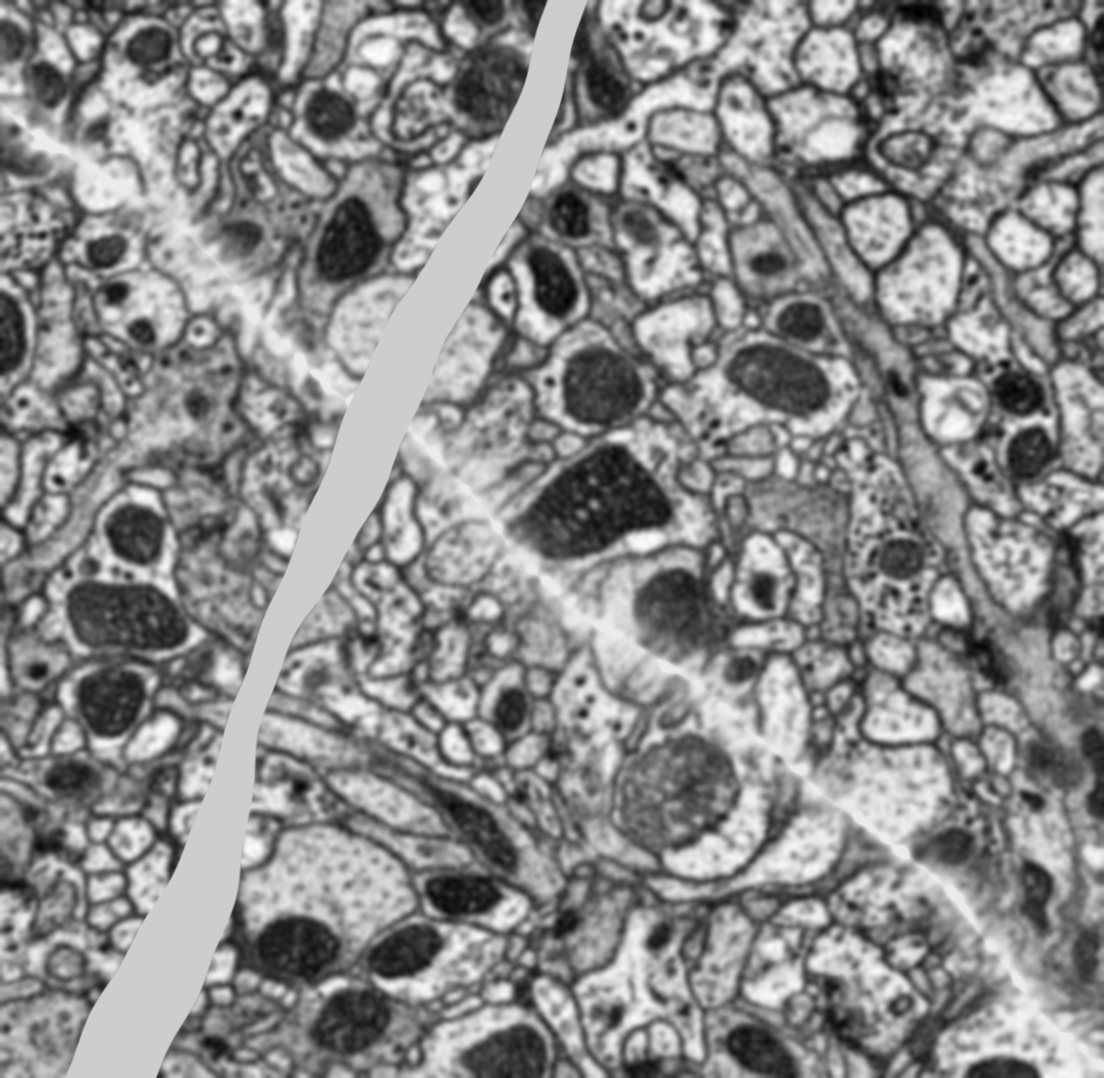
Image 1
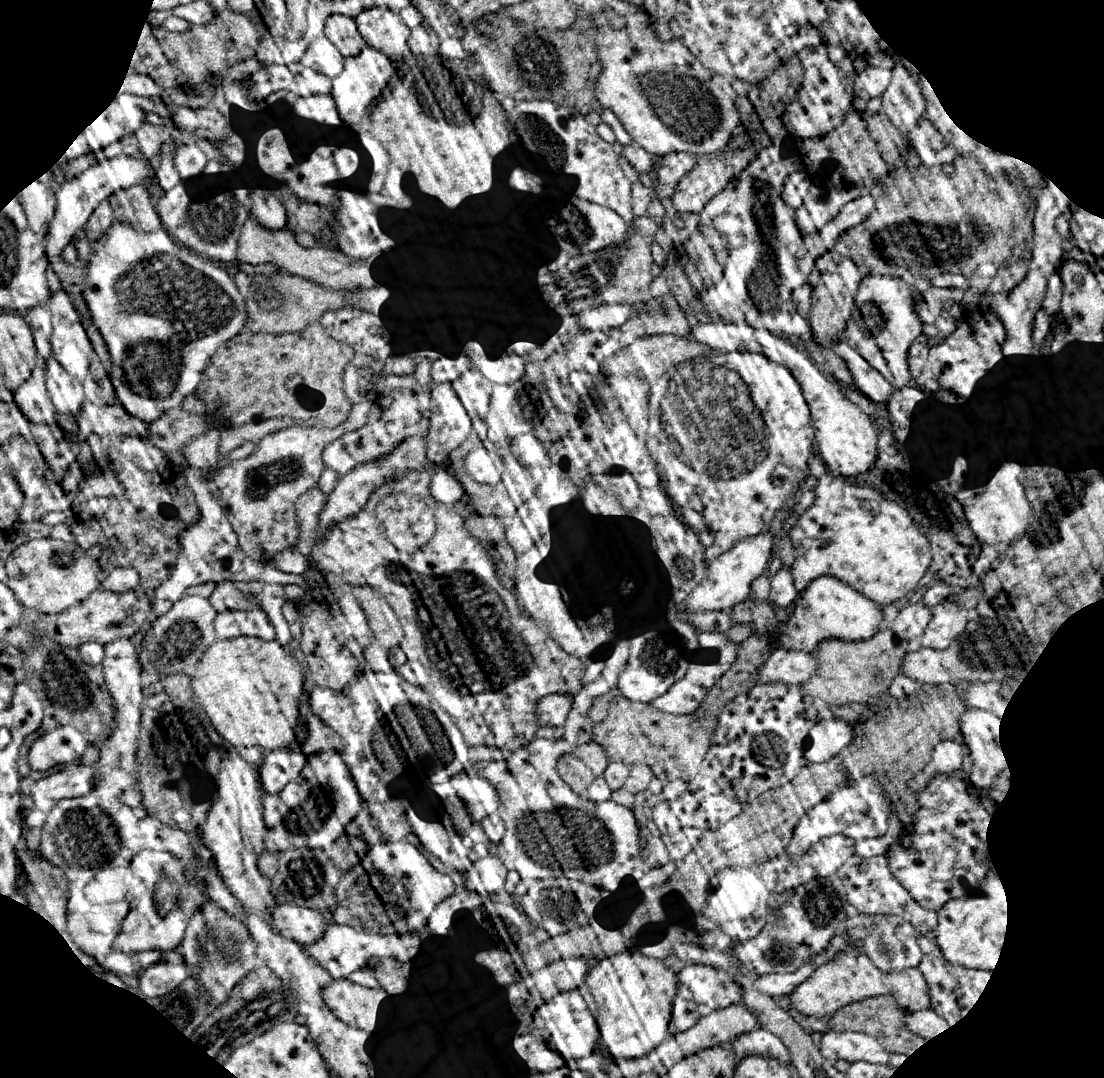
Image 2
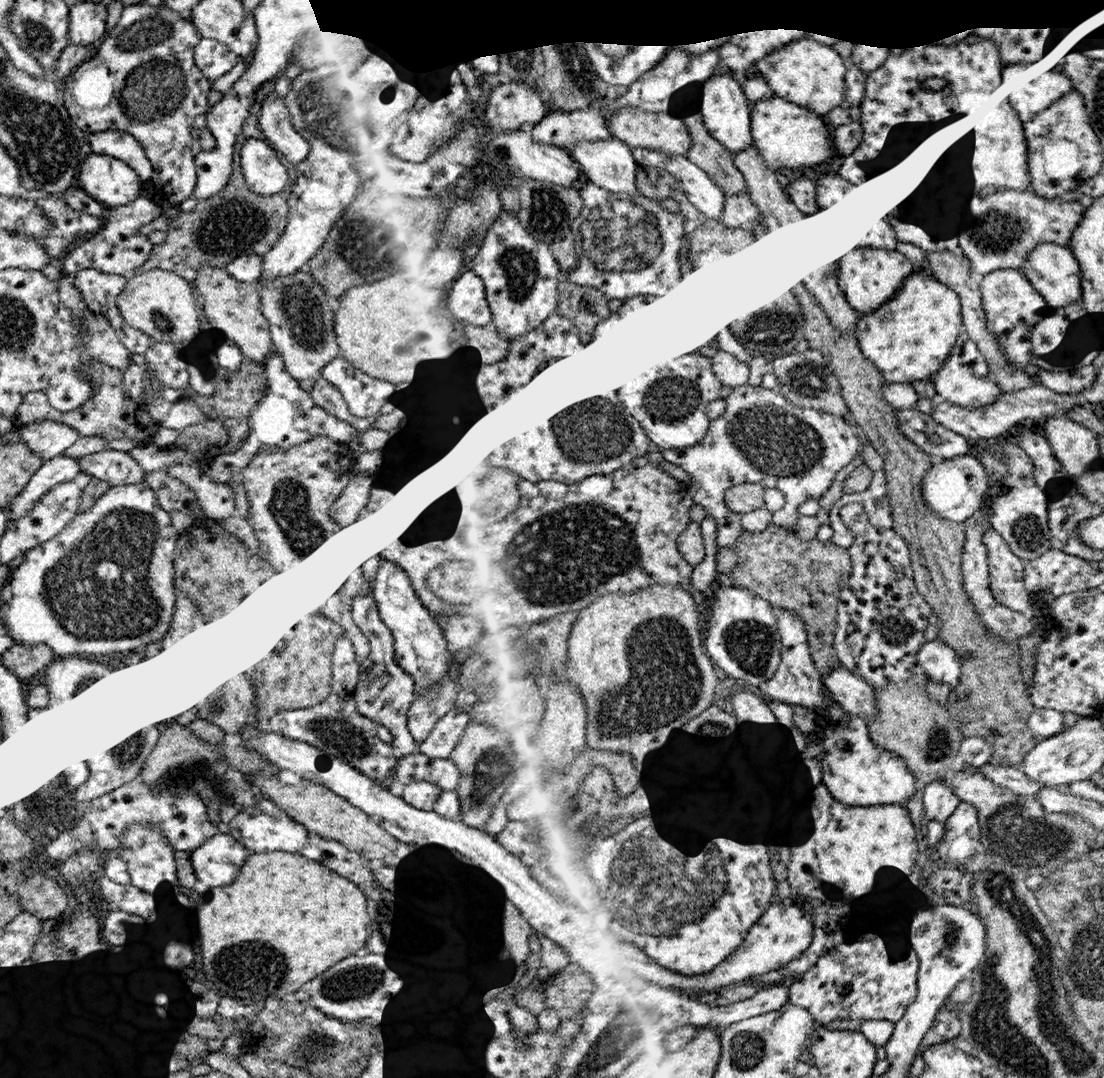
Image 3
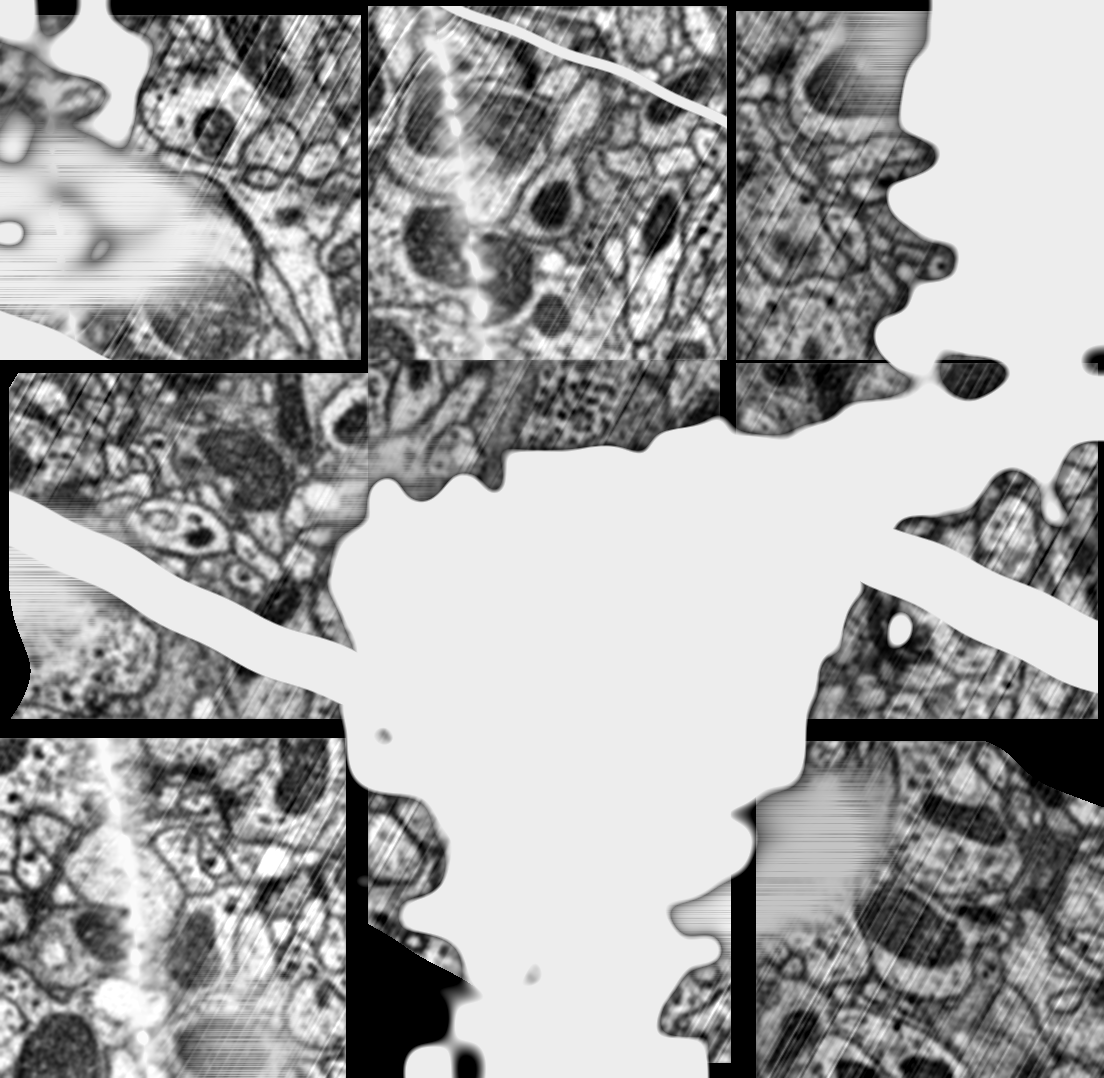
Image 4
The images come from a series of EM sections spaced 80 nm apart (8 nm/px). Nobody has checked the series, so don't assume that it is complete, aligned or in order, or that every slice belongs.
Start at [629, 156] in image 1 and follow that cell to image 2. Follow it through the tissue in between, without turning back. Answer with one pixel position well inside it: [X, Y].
[342, 948]

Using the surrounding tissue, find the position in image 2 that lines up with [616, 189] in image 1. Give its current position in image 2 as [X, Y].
[335, 918]

